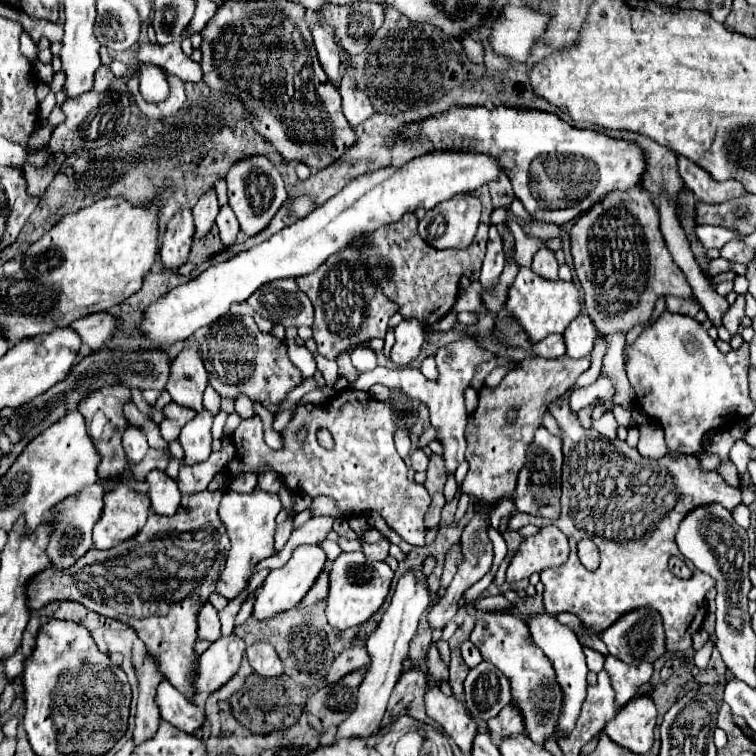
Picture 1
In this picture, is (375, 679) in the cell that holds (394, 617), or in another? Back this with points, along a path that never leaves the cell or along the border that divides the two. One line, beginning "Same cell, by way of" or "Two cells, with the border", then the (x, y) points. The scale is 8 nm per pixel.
Same cell, by way of (382, 648)

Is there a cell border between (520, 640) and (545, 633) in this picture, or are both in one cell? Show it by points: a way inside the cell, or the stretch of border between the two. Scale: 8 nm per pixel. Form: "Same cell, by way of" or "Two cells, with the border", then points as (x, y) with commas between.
Two cells, with the border (525, 619), (532, 641), (542, 649), (554, 666), (556, 679), (564, 694), (561, 712)

